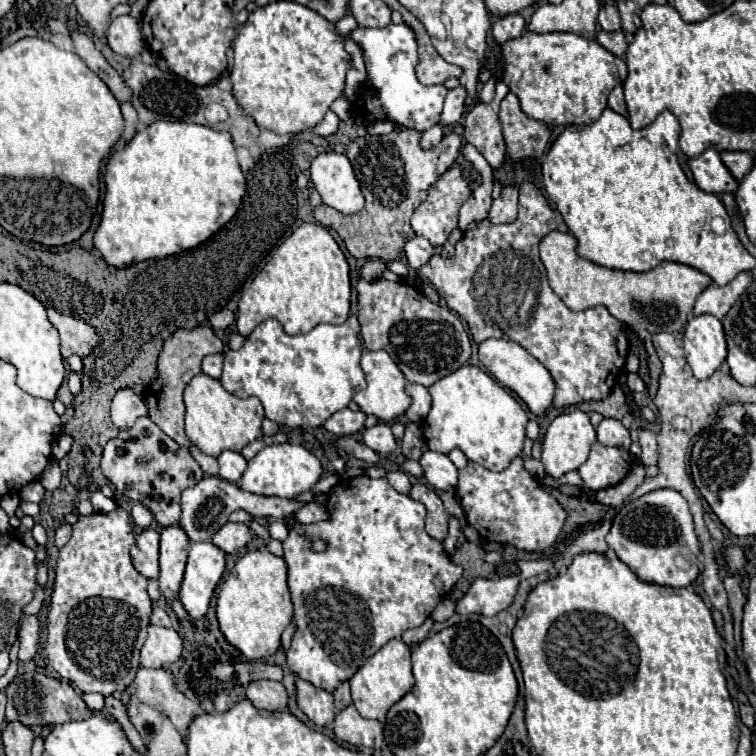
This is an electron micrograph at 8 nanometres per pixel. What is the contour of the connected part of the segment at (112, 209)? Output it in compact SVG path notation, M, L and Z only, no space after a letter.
M153 122L149 124L143 132L137 132L129 142L125 142L123 148L117 148L109 154L107 164L105 164L105 198L103 198L103 212L101 212L101 222L99 228L95 230L93 236L93 244L95 248L101 252L105 264L121 268L121 266L131 266L143 260L151 260L151 258L165 258L165 256L173 256L173 254L181 254L183 250L191 250L195 246L199 246L201 242L205 242L211 234L215 234L221 226L225 226L237 212L237 208L241 206L241 198L245 196L245 176L241 174L241 168L237 164L235 158L235 148L231 142L231 136L227 132L215 132L211 128L199 126L199 124L185 124L185 122Z

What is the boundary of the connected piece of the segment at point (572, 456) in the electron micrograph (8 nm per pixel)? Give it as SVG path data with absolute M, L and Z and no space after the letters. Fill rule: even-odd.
M575 408L569 412L559 414L551 424L549 424L549 432L545 432L543 436L543 452L541 452L541 462L547 470L547 474L551 476L563 476L569 470L577 470L587 458L589 458L589 448L591 444L597 440L595 436L595 428L589 422L589 414Z

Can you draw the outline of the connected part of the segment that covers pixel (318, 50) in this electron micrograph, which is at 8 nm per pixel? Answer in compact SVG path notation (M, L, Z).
M269 2L267 6L253 10L247 22L237 28L229 80L233 84L233 98L243 112L253 118L257 126L285 136L305 132L323 120L329 106L343 94L349 66L343 38L335 34L335 26L329 20L297 2Z

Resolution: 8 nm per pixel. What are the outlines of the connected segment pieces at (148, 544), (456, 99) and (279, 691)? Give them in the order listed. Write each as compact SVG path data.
M147 528L137 536L135 546L131 548L131 560L135 570L145 578L159 578L159 534L155 530Z
M457 86L453 90L449 90L447 98L445 98L445 106L441 112L441 126L453 126L463 118L465 112L465 100L467 100L467 90L463 86Z
M255 680L247 686L247 698L255 708L263 708L269 712L287 708L287 692L281 682L273 680Z

